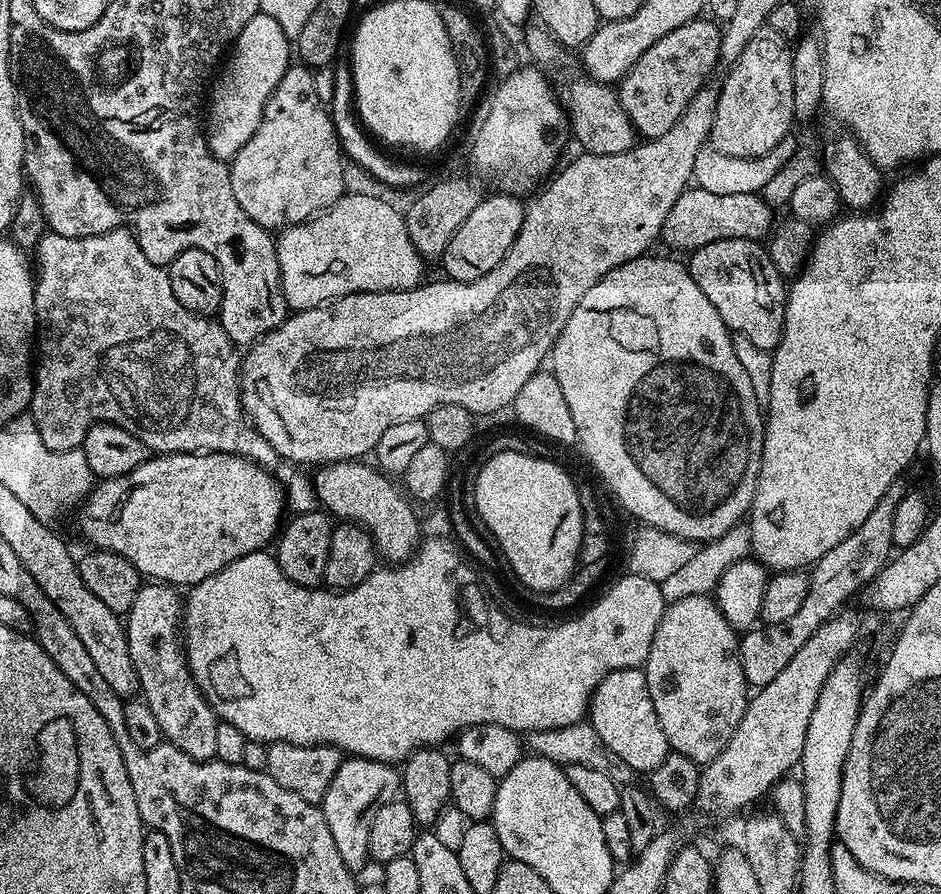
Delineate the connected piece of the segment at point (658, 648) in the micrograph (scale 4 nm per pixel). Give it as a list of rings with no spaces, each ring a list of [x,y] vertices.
[[[711,595],[682,598],[665,607],[642,671],[646,686],[650,686],[654,714],[658,714],[658,722],[662,722],[669,749],[686,754],[686,758],[701,766],[708,764],[723,750],[726,742],[730,742],[734,730],[738,730],[738,722],[742,722],[742,714],[750,699],[750,685],[740,661],[737,629],[724,617]]]

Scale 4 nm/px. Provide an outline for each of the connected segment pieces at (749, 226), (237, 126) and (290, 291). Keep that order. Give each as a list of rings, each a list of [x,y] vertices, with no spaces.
[[[699,186],[685,187],[684,193],[680,195],[678,202],[674,202],[664,223],[663,243],[668,243],[670,247],[684,252],[683,254],[691,254],[702,246],[710,246],[710,242],[715,240],[742,238],[743,240],[763,241],[774,227],[772,208],[763,200],[764,198],[760,194],[710,194],[710,190],[702,190]]]
[[[259,11],[254,18],[250,18],[250,22],[246,22],[246,26],[242,26],[242,34],[238,34],[227,57],[228,65],[226,60],[211,85],[212,101],[206,104],[208,149],[219,160],[231,161],[238,150],[250,142],[254,130],[258,130],[258,122],[262,122],[270,94],[278,82],[282,82],[282,74],[286,74],[290,66],[291,56],[294,56],[294,48],[290,37],[282,26],[278,26],[278,22],[274,22],[274,18],[270,18],[270,14]]]
[[[348,192],[341,196],[338,203],[331,204],[323,212],[313,216],[311,220],[306,220],[303,224],[289,224],[287,228],[283,229],[275,237],[275,241],[278,266],[280,267],[280,285],[284,291],[288,307],[292,310],[319,308],[327,305],[329,302],[339,300],[341,296],[353,296],[356,292],[401,292],[402,290],[410,290],[425,279],[424,266],[426,266],[426,260],[420,256],[414,243],[410,240],[410,234],[407,233],[405,215],[395,211],[392,206],[385,204],[379,198]]]

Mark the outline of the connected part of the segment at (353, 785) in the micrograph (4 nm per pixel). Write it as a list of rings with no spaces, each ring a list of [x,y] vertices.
[[[365,756],[341,759],[338,774],[334,774],[326,790],[322,807],[326,826],[330,826],[330,835],[334,837],[334,846],[338,846],[338,855],[348,868],[359,870],[364,863],[369,863],[370,822],[383,804],[397,799],[401,788],[401,773],[391,764],[367,760]]]

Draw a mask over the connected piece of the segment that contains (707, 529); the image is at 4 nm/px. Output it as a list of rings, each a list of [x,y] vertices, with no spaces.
[[[645,254],[634,258],[614,270],[610,270],[594,286],[590,286],[590,290],[586,293],[586,298],[582,298],[582,302],[578,302],[578,306],[574,306],[574,314],[570,314],[566,326],[562,326],[562,330],[554,342],[550,353],[550,371],[552,375],[558,378],[558,386],[562,386],[562,395],[566,398],[566,406],[570,406],[570,418],[574,418],[578,448],[584,451],[585,458],[596,467],[597,474],[608,483],[608,488],[616,495],[617,502],[620,503],[634,519],[640,520],[636,522],[650,528],[657,528],[663,532],[669,532],[683,540],[694,540],[697,542],[703,542],[703,540],[720,540],[743,518],[743,516],[745,519],[745,517],[751,513],[752,499],[756,493],[756,483],[758,482],[760,463],[762,462],[766,416],[762,411],[762,405],[758,402],[758,398],[754,394],[754,386],[750,386],[750,378],[746,375],[746,370],[738,363],[738,354],[734,354],[734,342],[732,341],[733,333],[729,332],[726,322],[722,322],[722,317],[718,315],[718,310],[714,310],[714,305],[710,303],[710,298],[706,298],[706,294],[702,294],[702,289],[698,286],[698,282],[694,282],[694,278],[688,273],[687,267],[685,267],[681,261],[679,264],[676,260],[667,260],[664,256],[652,255],[653,254]]]

